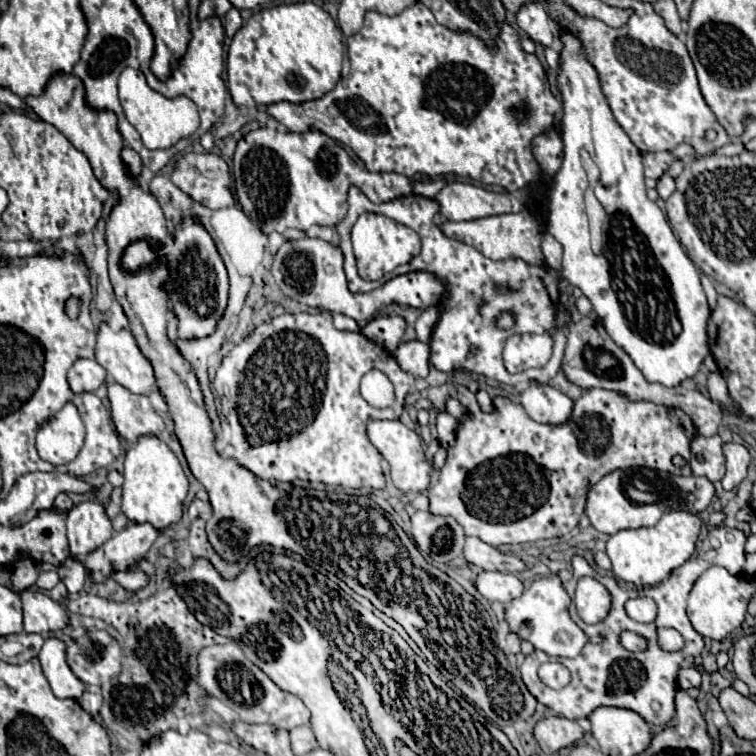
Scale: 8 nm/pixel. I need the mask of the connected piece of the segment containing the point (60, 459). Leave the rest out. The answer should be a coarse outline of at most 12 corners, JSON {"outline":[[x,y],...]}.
{"outline":[[67,403],[37,431],[39,457],[65,465],[83,447],[85,427]]}

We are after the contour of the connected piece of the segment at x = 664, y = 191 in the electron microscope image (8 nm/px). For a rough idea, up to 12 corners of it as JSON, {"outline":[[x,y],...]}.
{"outline":[[667,173],[657,181],[657,193],[665,201],[675,191],[675,179]]}

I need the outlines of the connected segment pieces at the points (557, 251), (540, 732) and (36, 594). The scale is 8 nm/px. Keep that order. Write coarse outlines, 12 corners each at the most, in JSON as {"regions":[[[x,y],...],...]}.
{"regions":[[[545,233],[541,249],[551,269],[559,269],[563,248]],[[567,717],[537,721],[533,735],[543,753],[575,745],[583,729]],[[21,591],[23,629],[49,635],[69,623],[41,591]]]}

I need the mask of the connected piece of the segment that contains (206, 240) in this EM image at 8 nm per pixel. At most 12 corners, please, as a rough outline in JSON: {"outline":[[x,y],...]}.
{"outline":[[183,219],[157,249],[139,239],[121,259],[171,265],[167,291],[181,339],[207,337],[227,305],[213,239]]}

